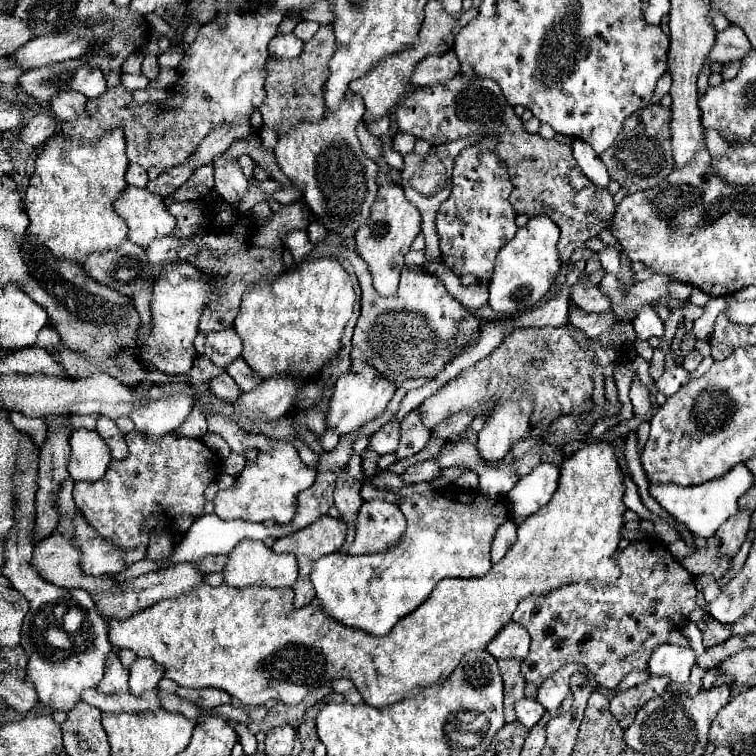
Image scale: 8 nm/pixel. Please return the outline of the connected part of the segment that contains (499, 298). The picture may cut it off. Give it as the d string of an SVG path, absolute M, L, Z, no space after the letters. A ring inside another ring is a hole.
M536 215L530 217L528 223L516 231L514 239L508 241L498 251L494 275L490 281L490 301L488 301L494 311L516 317L530 311L536 303L540 303L546 297L562 265L556 251L558 233L560 233L558 225L548 215Z

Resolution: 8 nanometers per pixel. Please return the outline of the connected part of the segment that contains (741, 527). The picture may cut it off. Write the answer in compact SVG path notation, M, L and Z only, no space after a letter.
M740 511L730 521L726 521L726 525L716 531L716 537L720 539L720 553L734 557L746 539L748 527L750 527L750 513L748 511Z

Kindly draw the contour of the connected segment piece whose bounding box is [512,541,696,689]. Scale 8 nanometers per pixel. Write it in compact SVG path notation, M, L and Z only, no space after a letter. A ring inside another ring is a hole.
M638 541L630 543L626 549L618 549L613 559L620 567L622 575L610 587L572 583L550 591L548 595L532 595L520 601L518 609L512 615L512 621L526 627L532 637L530 653L522 661L522 675L528 683L540 685L560 667L568 663L582 663L588 667L600 687L614 689L630 669L646 669L652 651L658 645L668 643L668 635L672 631L680 631L690 623L688 615L696 607L696 585L692 581L692 575L678 561L674 561L666 549L656 547L648 551Z

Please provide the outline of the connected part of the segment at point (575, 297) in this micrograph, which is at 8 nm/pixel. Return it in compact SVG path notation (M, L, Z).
M587 275L584 279L584 287L580 283L580 277L578 281L572 286L570 292L570 299L578 307L582 307L584 311L594 311L594 313L604 313L604 311L610 311L610 299L596 287L590 287L590 284L587 284Z

